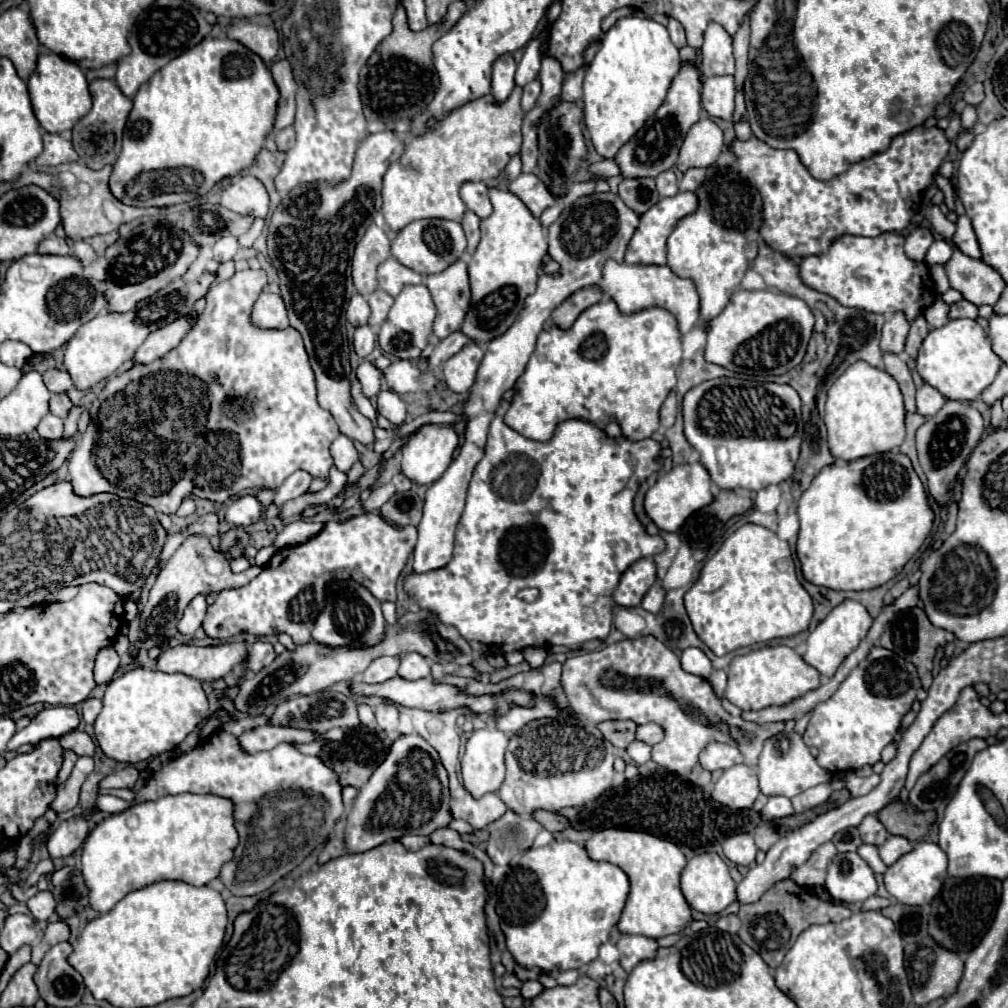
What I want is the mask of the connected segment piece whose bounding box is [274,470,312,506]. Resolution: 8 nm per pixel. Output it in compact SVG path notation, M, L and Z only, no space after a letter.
M304 470L294 472L294 474L288 476L288 478L284 480L284 484L278 488L274 502L282 506L284 502L288 502L288 500L292 500L292 498L304 494L304 492L308 490L310 482L312 482L312 474L310 474L310 472L304 472Z

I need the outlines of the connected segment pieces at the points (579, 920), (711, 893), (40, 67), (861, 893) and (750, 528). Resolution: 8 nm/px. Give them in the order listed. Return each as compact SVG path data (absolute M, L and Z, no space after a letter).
M554 840L542 848L530 848L522 854L522 858L512 866L512 870L508 872L508 876L498 884L498 894L496 894L496 914L500 918L500 930L504 932L506 936L506 946L508 950L512 952L514 960L524 966L524 968L540 968L542 972L546 974L554 974L554 972L562 972L562 970L572 970L572 968L584 968L586 964L590 964L594 958L598 958L598 948L600 944L608 942L608 936L610 936L610 930L618 924L620 920L620 914L624 910L624 904L626 904L626 898L628 898L628 876L614 864L610 862L596 862L596 860L590 860L586 850L582 846L578 846L576 842L570 842L570 840Z
M700 854L688 860L680 876L686 902L704 914L718 914L734 902L736 882L718 854Z
M50 52L38 56L36 70L28 80L28 92L40 126L50 134L60 134L64 130L70 130L84 114L90 112L90 106L92 106L88 84L80 66L76 62L70 62Z
M858 852L836 854L826 868L826 892L838 902L864 902L876 894L876 880L872 868Z
M744 524L734 534L726 538L720 550L706 560L700 578L684 596L686 612L692 620L696 636L716 654L724 656L736 648L752 646L756 642L766 642L774 638L792 638L804 632L810 624L814 606L810 594L796 578L796 568L792 562L788 542L780 540L772 530L758 524Z

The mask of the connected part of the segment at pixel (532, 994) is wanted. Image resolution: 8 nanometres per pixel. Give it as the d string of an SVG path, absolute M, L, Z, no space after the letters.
M522 982L520 994L522 994L522 998L536 998L542 990L544 990L544 988L542 988L540 982Z

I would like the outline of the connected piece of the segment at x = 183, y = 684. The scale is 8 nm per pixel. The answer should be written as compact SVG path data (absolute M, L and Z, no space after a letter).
M142 668L114 678L102 702L102 712L94 722L98 746L108 758L124 764L136 764L174 750L208 716L208 700L198 680L186 674L164 674Z

